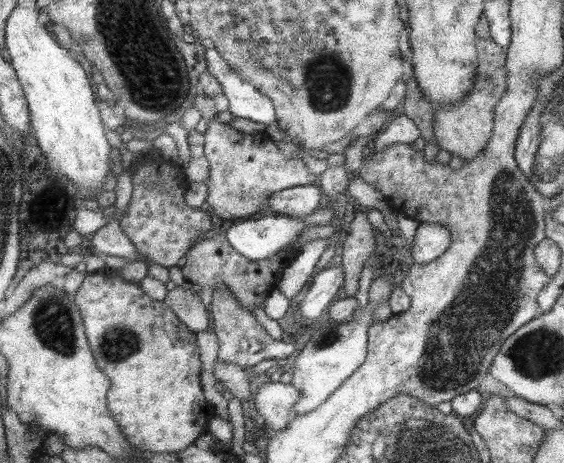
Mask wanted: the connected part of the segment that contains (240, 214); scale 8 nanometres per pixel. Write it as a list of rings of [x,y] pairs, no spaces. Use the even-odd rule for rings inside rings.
[[[215,119],[207,123],[202,136],[204,137],[204,155],[209,163],[209,177],[205,183],[207,203],[211,206],[211,211],[221,219],[234,222],[258,216],[267,210],[265,201],[273,193],[279,193],[289,187],[311,185],[315,181],[315,175],[309,173],[309,169],[301,158],[282,155],[265,133],[245,134]]]

